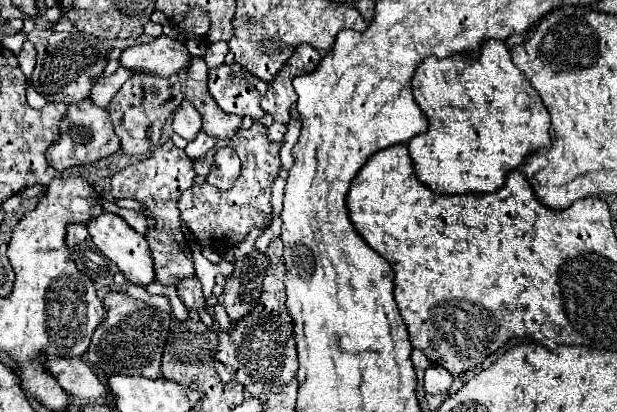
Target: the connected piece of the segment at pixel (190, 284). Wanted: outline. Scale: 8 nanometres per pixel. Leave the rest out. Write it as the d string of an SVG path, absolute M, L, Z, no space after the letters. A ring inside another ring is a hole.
M185 277L177 283L177 295L183 301L187 309L199 309L205 307L205 297L201 289L201 281L197 277Z

